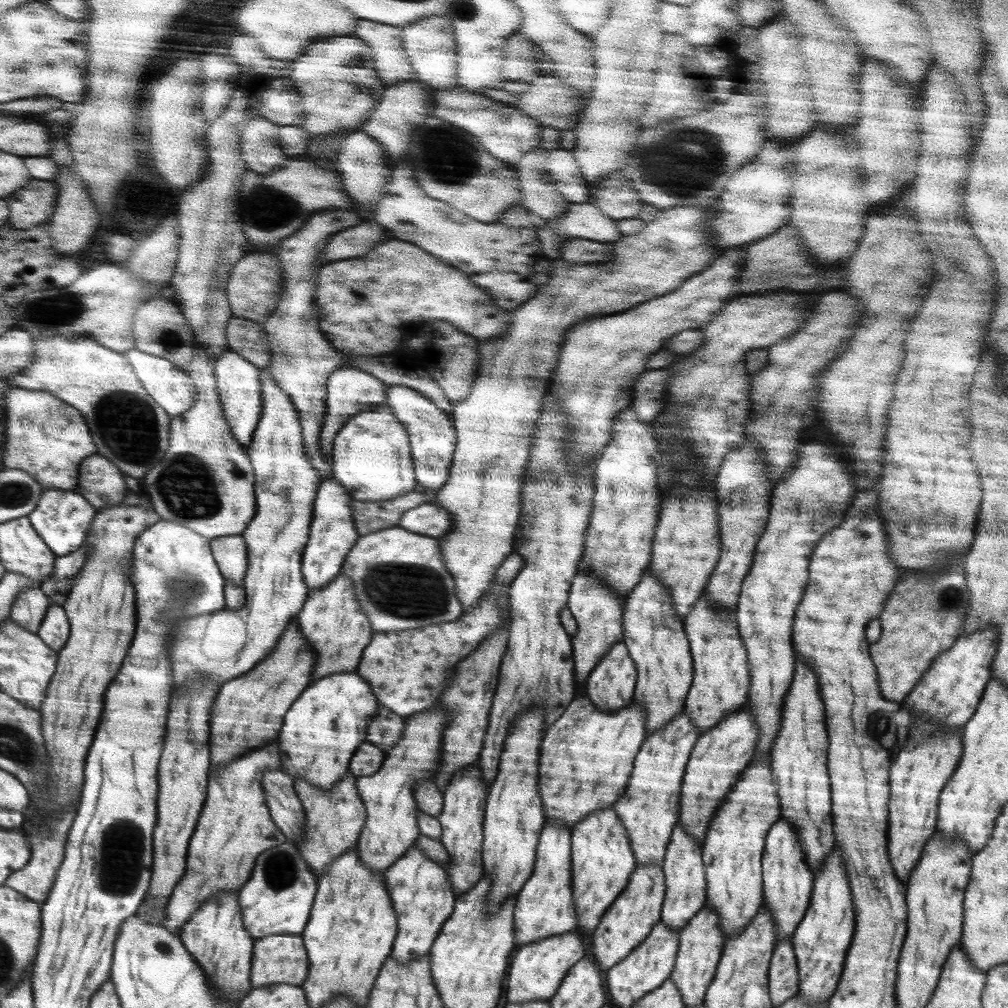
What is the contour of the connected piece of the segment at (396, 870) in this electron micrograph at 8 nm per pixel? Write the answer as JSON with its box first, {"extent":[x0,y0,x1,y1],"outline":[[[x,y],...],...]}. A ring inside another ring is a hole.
{"extent":[385,842,458,963],"outline":[[[416,842],[385,872],[386,889],[398,917],[398,934],[389,957],[410,963],[428,955],[432,950],[441,928],[456,910],[458,896],[453,892],[449,873],[437,861],[430,860]]]}

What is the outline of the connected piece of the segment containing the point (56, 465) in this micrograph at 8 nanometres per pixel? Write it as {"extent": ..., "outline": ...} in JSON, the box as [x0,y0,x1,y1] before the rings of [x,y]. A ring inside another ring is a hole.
{"extent":[5,387,99,491],"outline":[[[12,387],[6,391],[5,468],[32,473],[46,489],[78,491],[82,463],[99,453],[85,413],[53,392]]]}

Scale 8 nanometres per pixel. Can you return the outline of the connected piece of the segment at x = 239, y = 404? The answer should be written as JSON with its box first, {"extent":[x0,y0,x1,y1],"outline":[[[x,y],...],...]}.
{"extent":[217,350,263,446],"outline":[[[230,350],[217,361],[217,375],[226,419],[233,428],[234,436],[238,438],[242,445],[248,446],[253,435],[256,434],[263,410],[261,369],[252,361],[240,356],[238,352]]]}

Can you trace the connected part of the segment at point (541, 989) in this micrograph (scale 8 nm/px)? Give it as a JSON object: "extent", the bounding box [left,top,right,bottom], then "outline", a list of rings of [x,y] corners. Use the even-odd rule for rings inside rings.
{"extent":[508,930,586,1003],"outline":[[[576,930],[562,935],[552,935],[550,938],[540,939],[536,943],[520,946],[518,954],[510,964],[508,977],[508,1002],[528,1003],[534,1000],[549,1000],[560,990],[565,976],[586,956],[584,940]]]}

